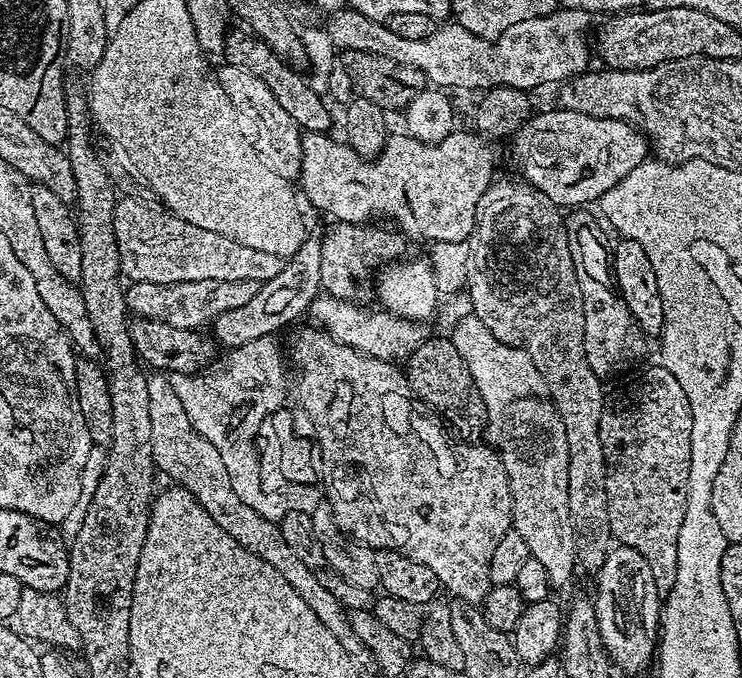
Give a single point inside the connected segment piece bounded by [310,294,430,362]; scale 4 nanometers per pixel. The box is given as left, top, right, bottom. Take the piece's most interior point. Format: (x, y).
(383, 335)

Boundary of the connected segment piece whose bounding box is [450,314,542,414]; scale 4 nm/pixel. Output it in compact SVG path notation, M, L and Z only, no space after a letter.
M465 314L450 333L450 339L458 354L462 354L470 370L470 378L474 378L474 386L478 386L478 394L482 394L482 402L489 414L503 413L515 400L537 395L541 391L540 375L534 362L530 362L530 354L523 348L513 348L494 338L477 316Z

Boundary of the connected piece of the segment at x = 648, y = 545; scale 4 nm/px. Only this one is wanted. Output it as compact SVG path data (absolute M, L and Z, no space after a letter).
M654 364L654 367L644 371L640 376L636 377L634 380L618 387L616 390L612 389L605 395L605 400L602 408L602 416L599 418L599 437L602 443L603 458L606 459L606 504L609 507L609 517L610 517L610 528L613 539L621 546L625 548L630 548L636 550L638 554L646 559L646 564L650 567L650 572L653 575L655 589L658 590L658 594L662 600L668 598L670 590L674 588L674 583L677 582L678 574L678 535L682 528L683 515L686 512L686 491L689 485L689 474L690 474L690 450L693 446L693 411L690 410L690 400L686 395L686 390L682 389L682 386L678 383L678 378L675 378L674 374L670 373L670 370L666 370L661 364Z

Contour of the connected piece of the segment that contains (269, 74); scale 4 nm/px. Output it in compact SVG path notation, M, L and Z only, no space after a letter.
M239 31L233 36L231 33L225 39L223 59L234 66L242 66L246 74L254 74L254 78L266 82L266 87L269 88L270 94L274 94L274 98L278 98L282 110L286 110L286 114L290 114L290 118L294 118L294 122L304 132L328 132L331 129L332 116L328 113L327 106L324 105L325 97L323 95L320 97L300 77L301 73L297 69L289 68L282 58L278 58L278 54L274 54L270 46L266 46L266 42L262 42L247 31Z

